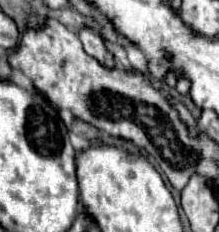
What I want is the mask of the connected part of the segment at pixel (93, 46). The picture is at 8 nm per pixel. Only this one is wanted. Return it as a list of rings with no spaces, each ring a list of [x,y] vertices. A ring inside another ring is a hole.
[[[84,26],[84,28],[78,30],[78,36],[80,36],[82,44],[84,44],[84,50],[86,50],[90,56],[94,56],[94,58],[96,58],[100,64],[104,64],[104,66],[110,66],[110,68],[114,66],[114,56],[108,52],[108,48],[106,48],[106,44],[104,44],[104,38],[102,38],[96,30]]]

